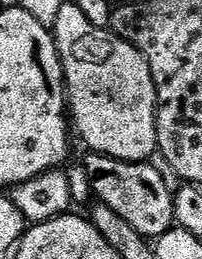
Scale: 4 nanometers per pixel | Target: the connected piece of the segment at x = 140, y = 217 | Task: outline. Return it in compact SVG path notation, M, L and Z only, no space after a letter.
M86 154L83 160L85 172L89 175L89 184L93 187L96 202L107 205L114 213L119 213L131 229L138 231L150 241L156 241L174 226L173 192L160 179L156 169L144 163L124 163L118 159L109 159L106 155Z

